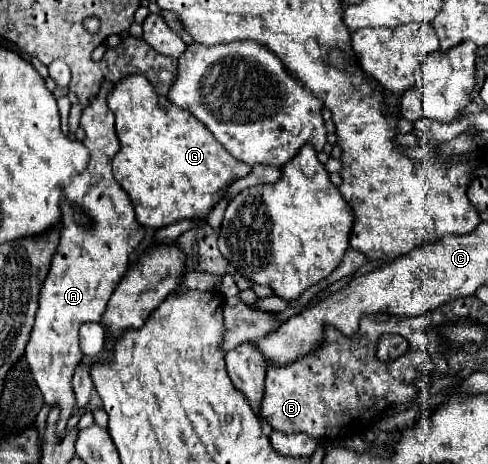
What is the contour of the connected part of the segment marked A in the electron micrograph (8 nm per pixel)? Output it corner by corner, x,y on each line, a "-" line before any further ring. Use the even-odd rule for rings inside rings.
101,82
101,90
97,94
97,98
93,98
93,102
83,110
81,114
81,128
85,130
85,146
91,152
91,160
89,166
83,174
75,176
71,183
65,188
67,200
69,204
65,204
61,208
61,240
59,240
59,248
51,260
51,268
49,274
43,282
41,294
39,294
39,310
35,316
35,324
33,330
29,334
29,342
25,346
25,360
29,364
29,372
37,384
37,388
43,394
43,402
49,408
59,408
59,422
55,424
55,430
59,430
59,438
63,438
63,432
67,428
67,420
71,418
73,410
75,410
75,394
71,390
71,376
73,376
73,368
81,362
83,352
79,348
79,326
85,322
99,322
101,314
105,312
105,306
113,294
113,290
117,288
117,284
121,282
123,274
129,268
131,258
135,256
137,248
141,246
143,238
145,238
145,230
141,230
133,206
127,198
127,192
115,182
113,174
111,174
111,160
113,156
119,152
119,140
115,134
115,126
113,126
113,112
107,106
107,94
113,88
111,82
-
71,202
81,206
87,216
91,218
91,228
85,230
81,226
77,226
73,222
73,210
71,210

